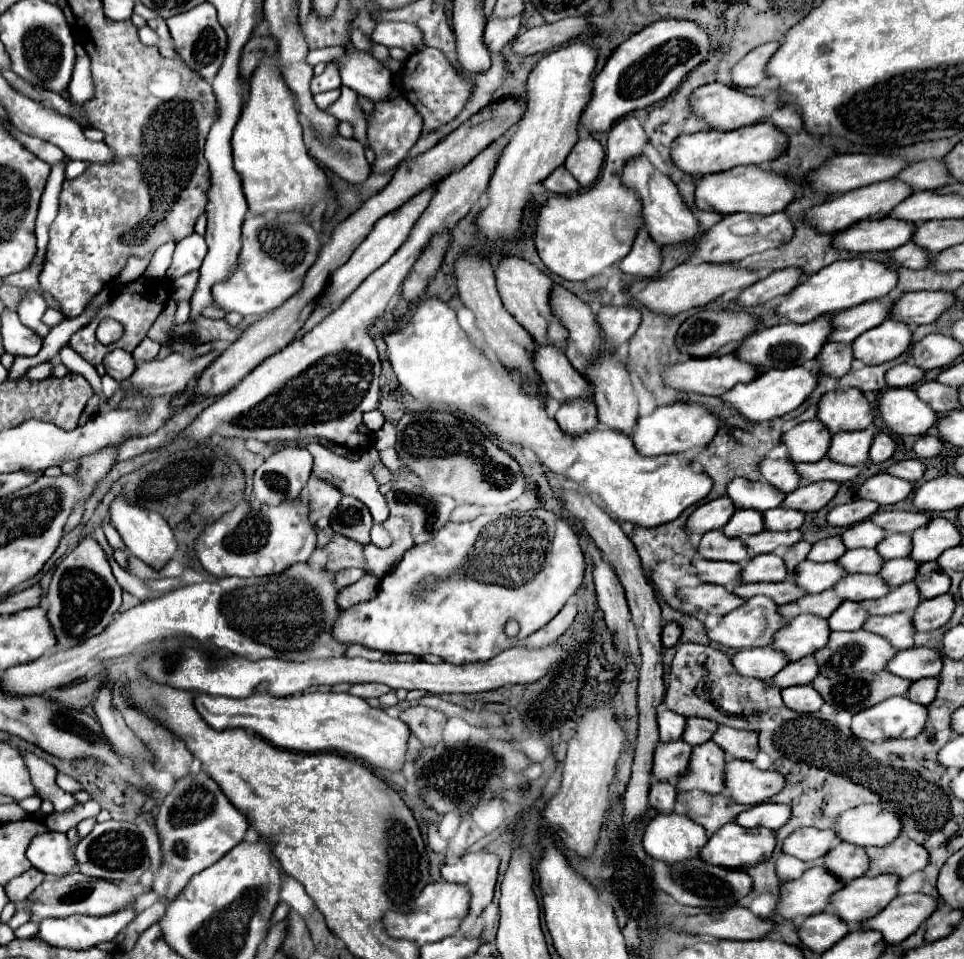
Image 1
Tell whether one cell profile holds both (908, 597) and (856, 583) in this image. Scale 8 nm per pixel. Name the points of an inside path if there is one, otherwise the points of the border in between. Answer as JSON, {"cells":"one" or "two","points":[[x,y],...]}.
{"cells":"two","points":[[859,603],[862,600],[878,599],[882,596],[886,596],[886,594],[890,592],[891,588]]}

